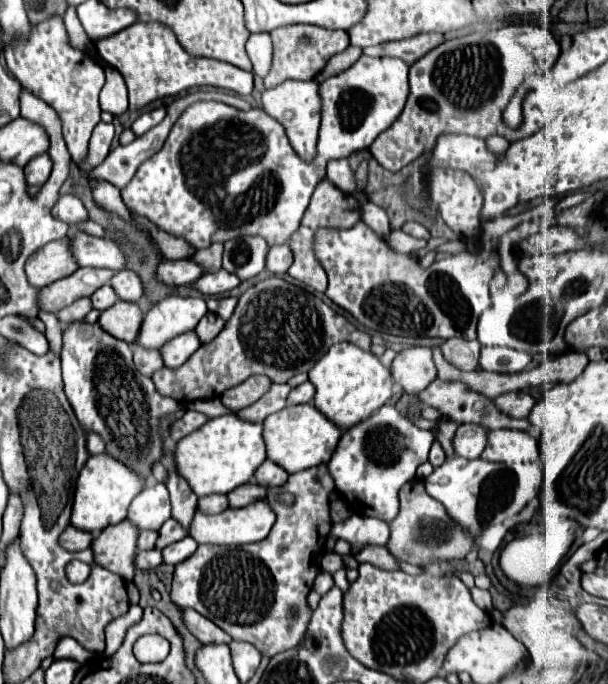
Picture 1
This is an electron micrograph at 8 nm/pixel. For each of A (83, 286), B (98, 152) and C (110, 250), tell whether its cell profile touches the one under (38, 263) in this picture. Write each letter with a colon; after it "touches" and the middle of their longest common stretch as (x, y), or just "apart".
A: touches (59, 279)
B: apart
C: touches (72, 251)

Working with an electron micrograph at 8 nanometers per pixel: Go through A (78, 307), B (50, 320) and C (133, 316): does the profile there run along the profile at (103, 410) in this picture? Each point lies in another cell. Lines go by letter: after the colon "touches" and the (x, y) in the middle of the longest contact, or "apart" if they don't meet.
A: touches (73, 321)
B: touches (61, 340)
C: touches (111, 334)

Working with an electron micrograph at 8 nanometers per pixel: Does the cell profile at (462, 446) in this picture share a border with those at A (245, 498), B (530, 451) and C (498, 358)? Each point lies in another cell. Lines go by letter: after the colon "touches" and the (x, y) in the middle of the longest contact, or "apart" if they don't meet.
A: apart
B: touches (487, 443)
C: apart

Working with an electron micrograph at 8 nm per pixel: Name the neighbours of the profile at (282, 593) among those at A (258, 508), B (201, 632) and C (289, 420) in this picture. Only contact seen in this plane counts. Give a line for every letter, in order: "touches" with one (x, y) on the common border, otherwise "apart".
A: touches (249, 542)
B: touches (211, 621)
C: touches (307, 468)

